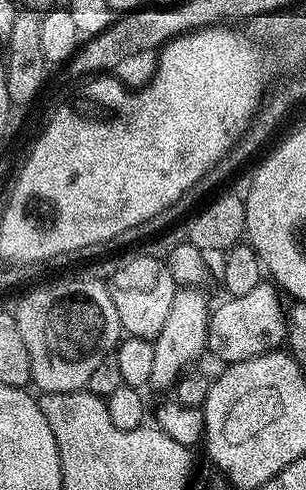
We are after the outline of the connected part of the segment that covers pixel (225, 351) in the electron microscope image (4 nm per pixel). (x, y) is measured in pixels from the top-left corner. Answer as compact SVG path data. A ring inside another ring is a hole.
M264 280L244 296L227 297L219 306L217 303L210 312L207 351L214 353L222 364L233 364L279 349L286 342L286 311L277 293L279 291Z

